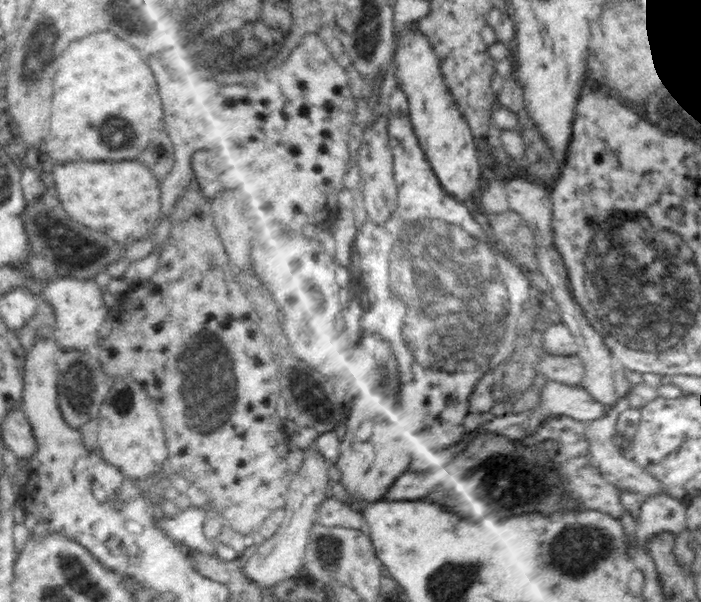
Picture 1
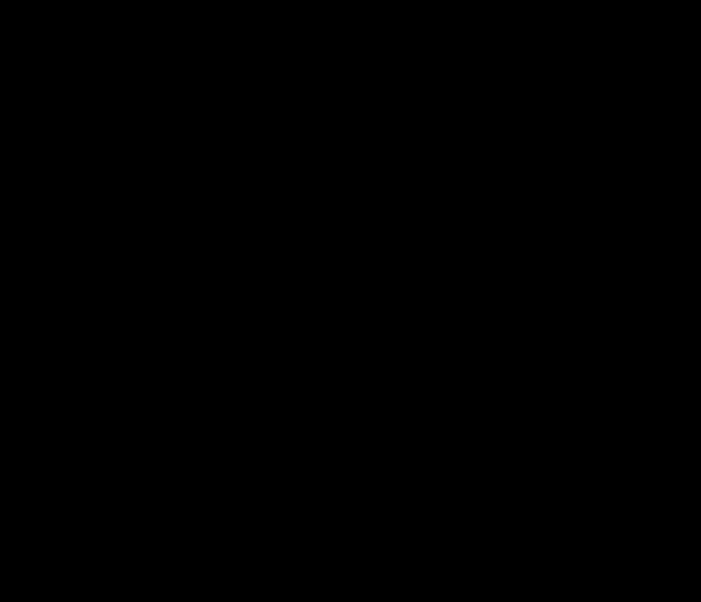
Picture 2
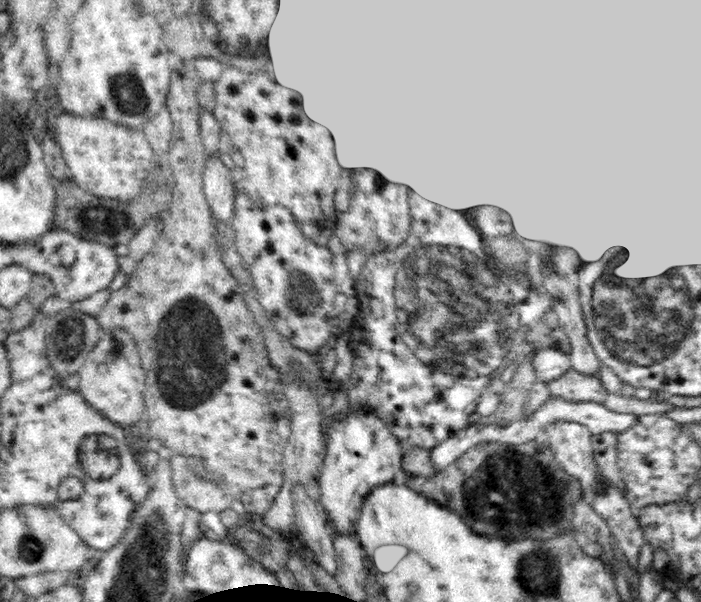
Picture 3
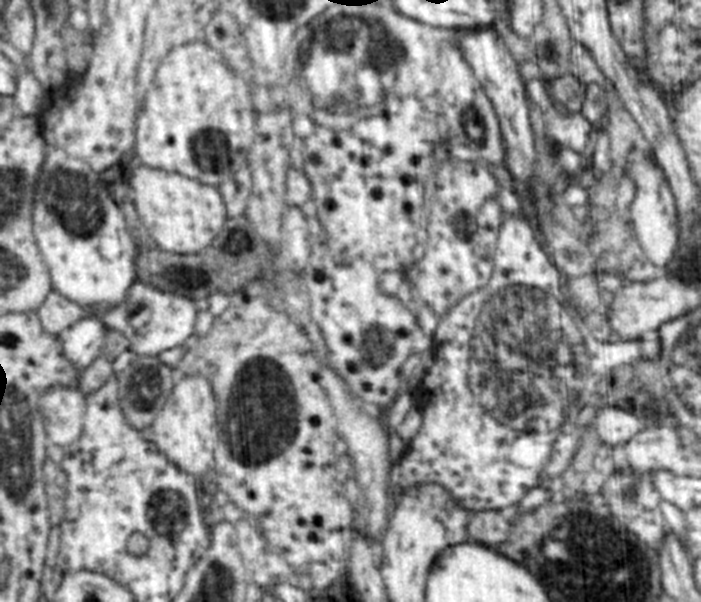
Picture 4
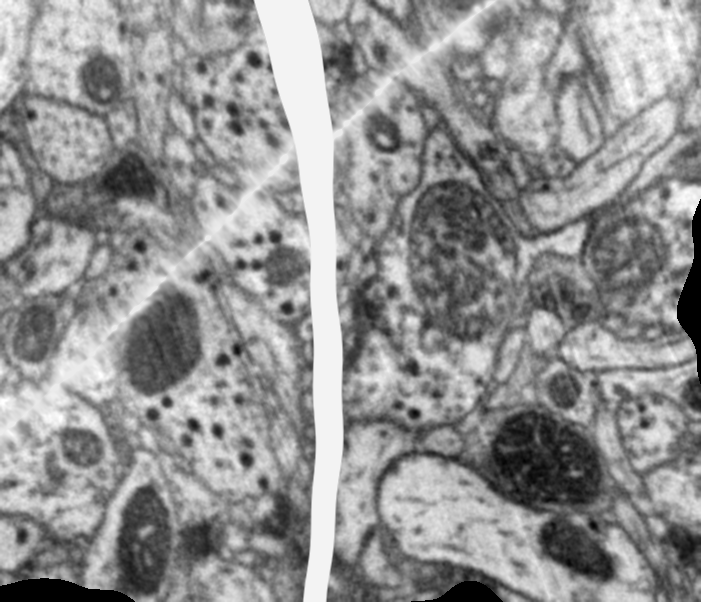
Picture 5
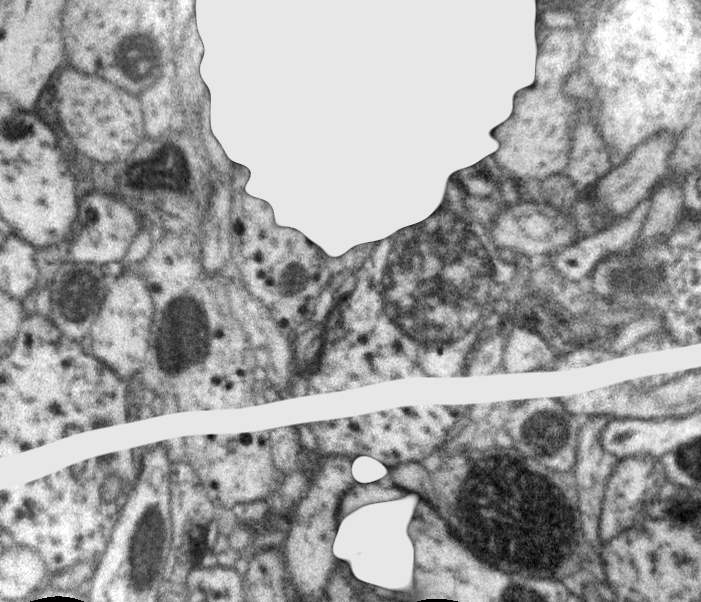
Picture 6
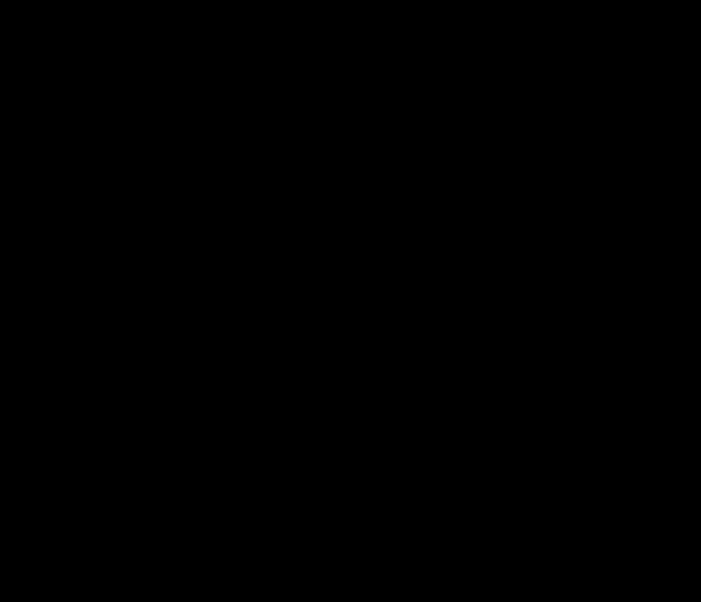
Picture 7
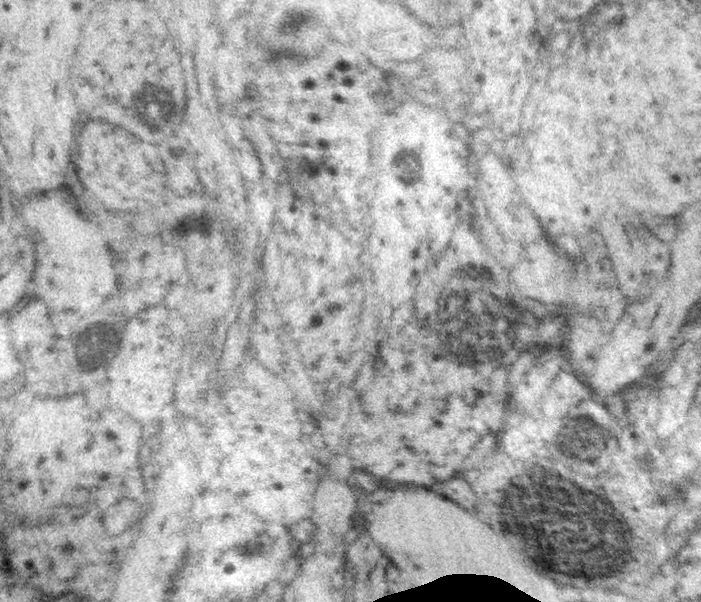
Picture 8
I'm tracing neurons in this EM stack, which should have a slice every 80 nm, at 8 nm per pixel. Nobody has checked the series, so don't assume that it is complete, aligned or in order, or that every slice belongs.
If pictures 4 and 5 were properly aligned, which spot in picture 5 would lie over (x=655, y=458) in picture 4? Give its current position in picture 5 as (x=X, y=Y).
(x=581, y=352)

